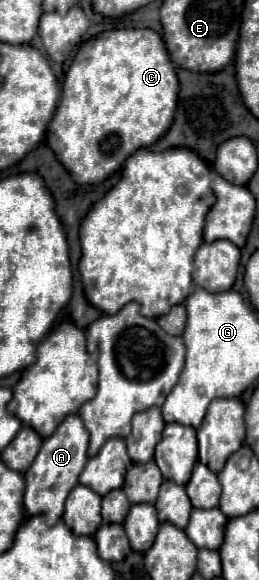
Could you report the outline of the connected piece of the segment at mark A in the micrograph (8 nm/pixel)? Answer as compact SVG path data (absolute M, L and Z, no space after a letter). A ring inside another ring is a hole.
M69 415L51 437L43 439L35 461L25 473L25 509L29 515L47 515L49 519L61 519L65 499L77 485L79 475L87 463L87 445L89 433L79 415Z

